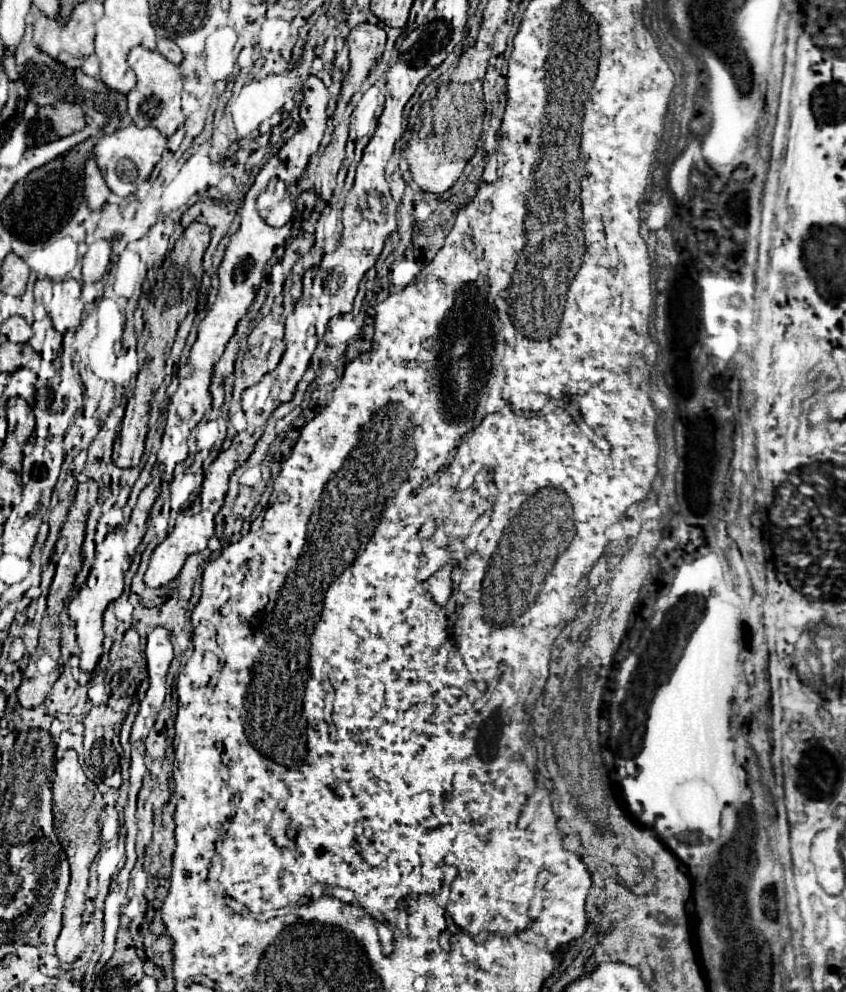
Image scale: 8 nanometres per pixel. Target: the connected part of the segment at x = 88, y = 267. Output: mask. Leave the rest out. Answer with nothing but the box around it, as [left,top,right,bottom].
[82,241,110,283]

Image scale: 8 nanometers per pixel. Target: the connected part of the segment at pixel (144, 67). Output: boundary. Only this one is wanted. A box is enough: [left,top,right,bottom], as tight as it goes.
[128,47,184,137]

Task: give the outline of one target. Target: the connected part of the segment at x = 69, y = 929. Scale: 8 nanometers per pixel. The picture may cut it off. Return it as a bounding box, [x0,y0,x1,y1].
[52,749,102,963]

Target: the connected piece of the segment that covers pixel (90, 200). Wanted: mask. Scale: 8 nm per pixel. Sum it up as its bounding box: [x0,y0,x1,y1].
[84,157,110,211]

